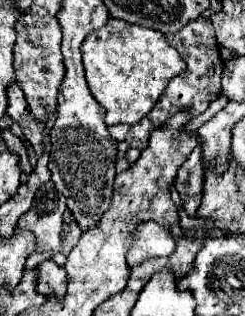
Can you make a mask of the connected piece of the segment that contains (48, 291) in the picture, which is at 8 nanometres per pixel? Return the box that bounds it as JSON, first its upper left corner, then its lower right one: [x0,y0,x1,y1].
[37,259,67,297]

